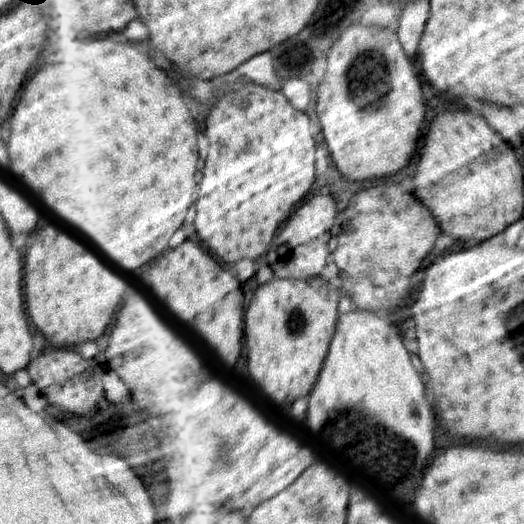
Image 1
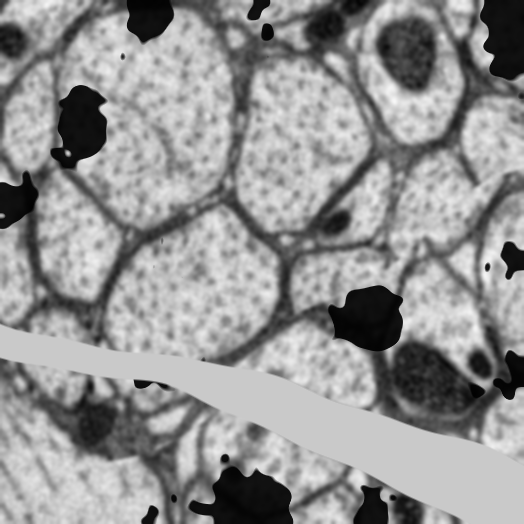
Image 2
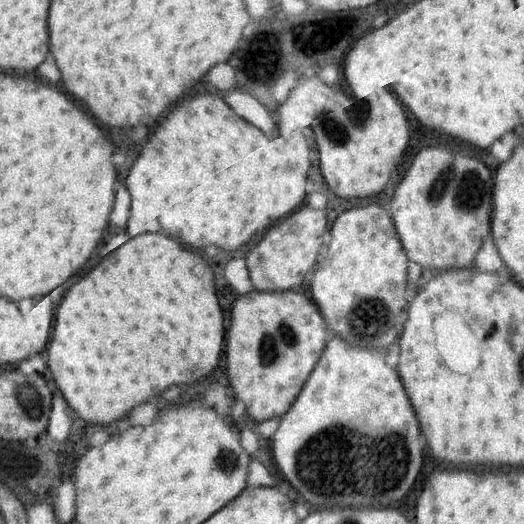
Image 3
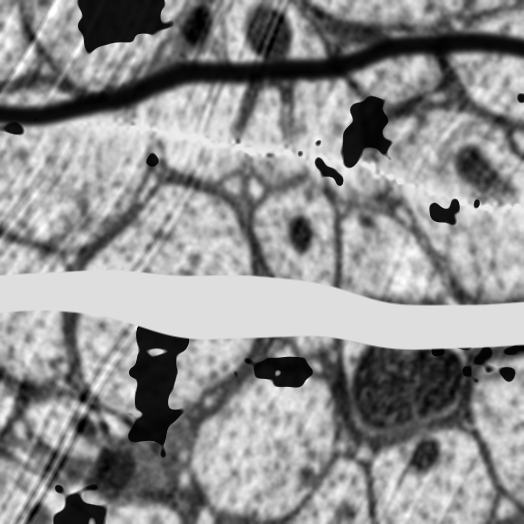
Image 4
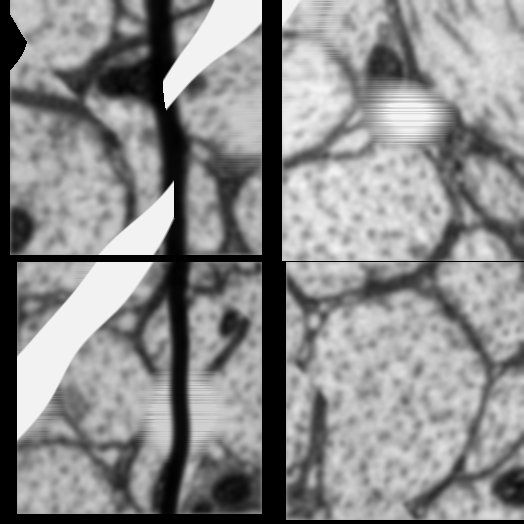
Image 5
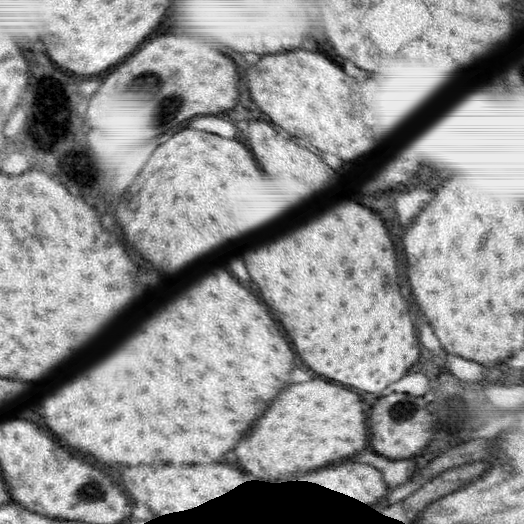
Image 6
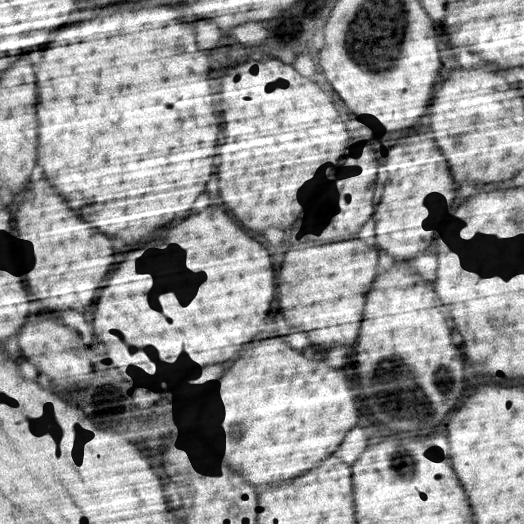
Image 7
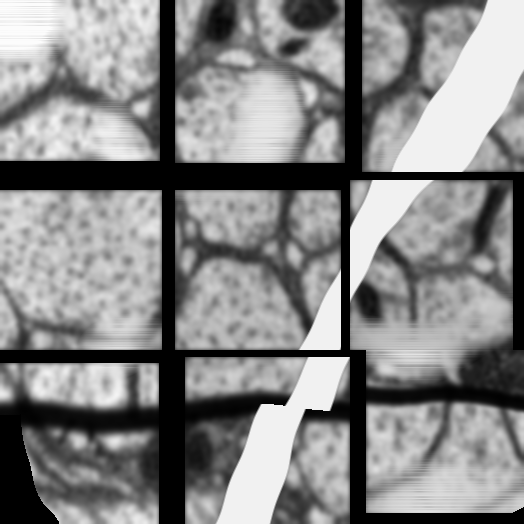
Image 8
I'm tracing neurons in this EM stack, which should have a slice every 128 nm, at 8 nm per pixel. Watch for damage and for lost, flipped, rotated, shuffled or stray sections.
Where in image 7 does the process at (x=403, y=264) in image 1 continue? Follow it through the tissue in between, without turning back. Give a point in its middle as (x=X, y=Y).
(x=421, y=188)

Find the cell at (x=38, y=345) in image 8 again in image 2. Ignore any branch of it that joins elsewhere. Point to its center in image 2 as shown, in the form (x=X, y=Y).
(x=78, y=244)

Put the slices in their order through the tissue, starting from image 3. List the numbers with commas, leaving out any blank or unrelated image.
3, 6, 8, 4, 1, 2, 7, 5

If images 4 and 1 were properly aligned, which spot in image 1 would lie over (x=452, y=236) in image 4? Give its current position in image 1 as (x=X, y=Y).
(x=452, y=390)

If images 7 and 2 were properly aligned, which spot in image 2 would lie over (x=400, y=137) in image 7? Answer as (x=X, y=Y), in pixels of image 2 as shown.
(x=427, y=138)

